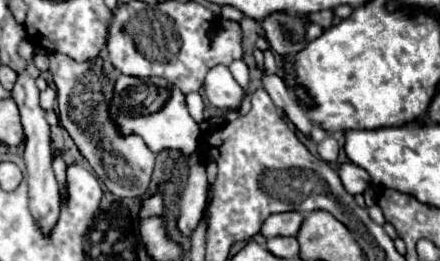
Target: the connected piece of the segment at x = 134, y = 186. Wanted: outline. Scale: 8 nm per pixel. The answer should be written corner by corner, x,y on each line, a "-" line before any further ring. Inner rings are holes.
53,52
51,74
59,102
59,122
73,138
81,156
91,164
99,180
119,198
141,198
147,194
151,174
155,166
155,154
145,146
137,134
117,134
117,126
109,118
109,98
113,98
113,86
121,72
105,58
97,56
89,62
75,62
65,54

